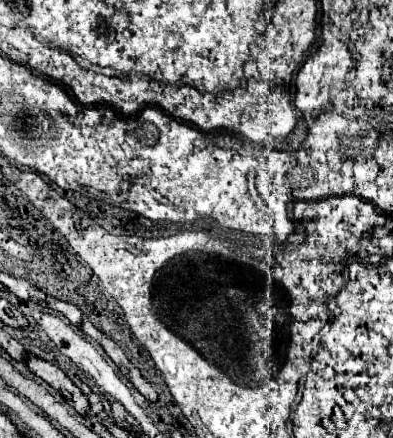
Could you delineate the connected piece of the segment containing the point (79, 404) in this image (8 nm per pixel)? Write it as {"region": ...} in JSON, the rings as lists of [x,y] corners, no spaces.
{"region":[[[26,354],[26,366],[32,370],[32,374],[36,374],[38,378],[42,378],[44,382],[48,382],[52,388],[56,388],[66,400],[68,404],[74,406],[74,410],[78,414],[88,416],[88,400],[86,396],[80,392],[80,388],[54,364],[34,356],[34,354]]]}

